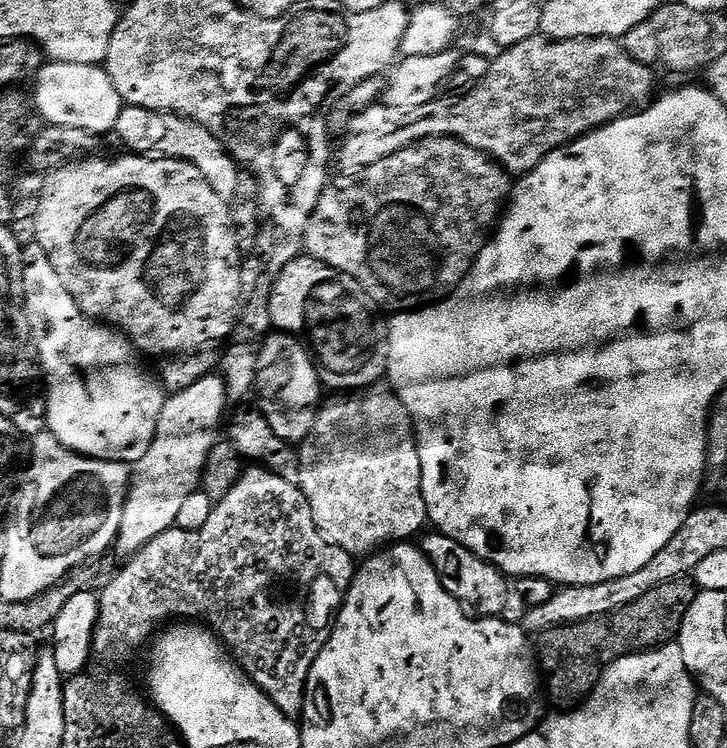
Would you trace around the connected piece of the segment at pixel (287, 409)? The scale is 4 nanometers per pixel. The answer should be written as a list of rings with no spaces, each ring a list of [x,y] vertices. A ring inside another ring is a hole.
[[[291,334],[276,335],[280,336],[269,335],[260,345],[255,391],[258,396],[260,392],[262,399],[268,400],[262,405],[262,411],[273,430],[286,441],[300,442],[311,433],[316,422],[322,393],[320,376],[316,373],[309,349],[297,337]]]

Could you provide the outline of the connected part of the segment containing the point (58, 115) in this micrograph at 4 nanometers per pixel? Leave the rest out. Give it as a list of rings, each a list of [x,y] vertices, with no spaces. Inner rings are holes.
[[[49,62],[34,81],[34,108],[40,111],[43,123],[48,126],[111,133],[125,107],[104,66]]]

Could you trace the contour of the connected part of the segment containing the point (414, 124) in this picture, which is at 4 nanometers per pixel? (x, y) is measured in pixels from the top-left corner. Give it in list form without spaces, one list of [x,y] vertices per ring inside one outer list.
[[[537,34],[526,38],[526,42],[518,42],[518,46],[510,46],[509,48],[503,49],[499,55],[500,57],[497,60],[493,59],[491,61],[486,78],[481,84],[477,84],[475,88],[471,89],[467,94],[461,95],[459,98],[452,98],[452,101],[437,98],[427,102],[424,106],[415,107],[397,107],[390,106],[385,102],[377,102],[371,104],[366,110],[362,110],[362,114],[358,114],[350,121],[347,133],[343,137],[343,140],[345,139],[344,145],[340,148],[340,164],[344,167],[343,171],[348,174],[359,172],[360,169],[370,166],[374,162],[382,162],[382,158],[390,158],[390,154],[398,154],[398,150],[406,150],[406,146],[417,144],[418,141],[425,140],[431,136],[452,136],[464,144],[469,144],[478,150],[482,150],[487,156],[492,157],[497,164],[500,164],[503,168],[507,168],[509,173],[517,174],[516,172],[520,172],[519,174],[527,174],[533,172],[554,150],[565,148],[568,144],[573,144],[580,136],[598,130],[618,118],[647,108],[657,95],[656,76],[652,73],[655,71],[649,65],[643,64],[642,62],[634,62],[634,58],[630,58],[630,54],[626,54],[624,45],[619,39],[549,40],[547,36]]]

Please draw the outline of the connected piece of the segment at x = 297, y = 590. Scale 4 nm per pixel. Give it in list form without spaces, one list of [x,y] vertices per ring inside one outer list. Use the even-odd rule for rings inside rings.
[[[263,466],[245,467],[230,492],[221,500],[215,501],[210,522],[206,522],[206,526],[202,526],[197,532],[187,532],[175,527],[168,532],[158,534],[158,538],[151,540],[141,552],[137,552],[125,564],[128,565],[105,586],[104,593],[102,591],[99,593],[100,613],[96,619],[96,631],[92,633],[93,657],[105,656],[108,660],[128,660],[144,643],[147,645],[161,631],[162,626],[169,622],[203,622],[211,631],[219,635],[236,663],[248,673],[248,677],[263,692],[268,693],[270,699],[278,706],[278,710],[282,710],[282,714],[293,718],[299,717],[304,711],[304,687],[308,681],[310,666],[314,666],[314,658],[318,658],[324,643],[330,638],[336,614],[348,596],[348,587],[352,584],[358,567],[357,561],[349,552],[327,540],[316,529],[310,502],[304,497],[299,483],[282,478]]]

